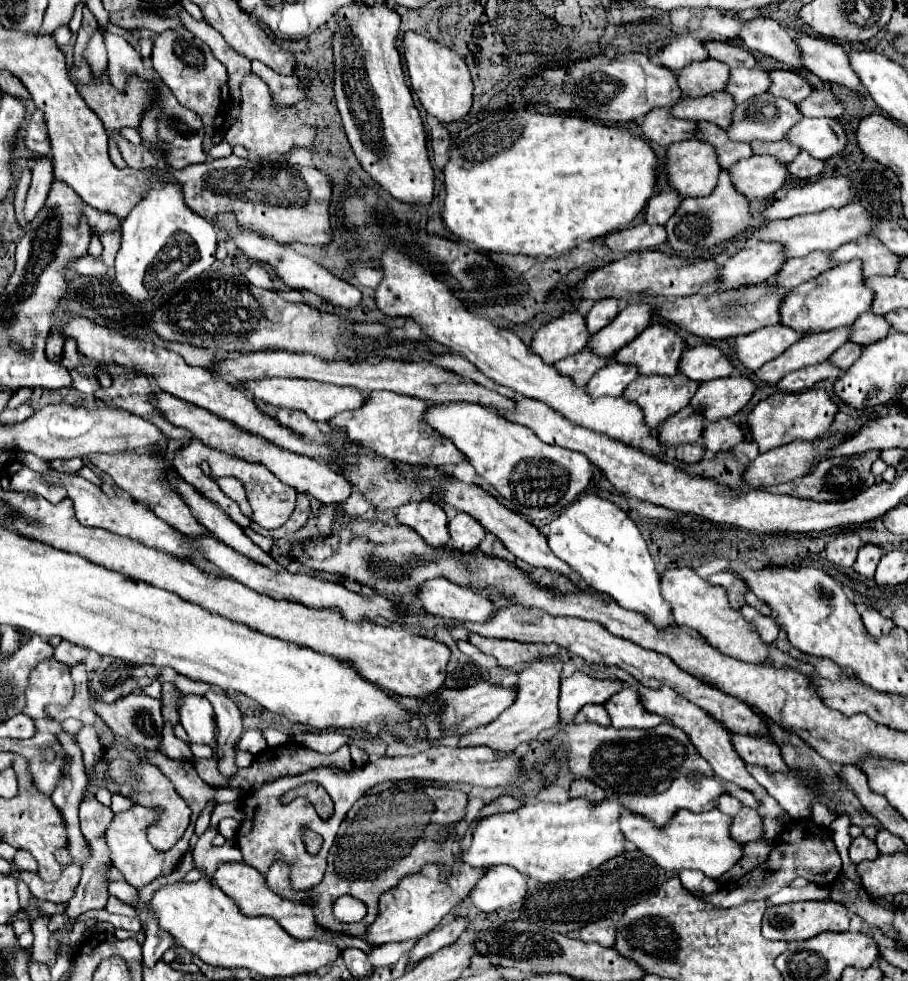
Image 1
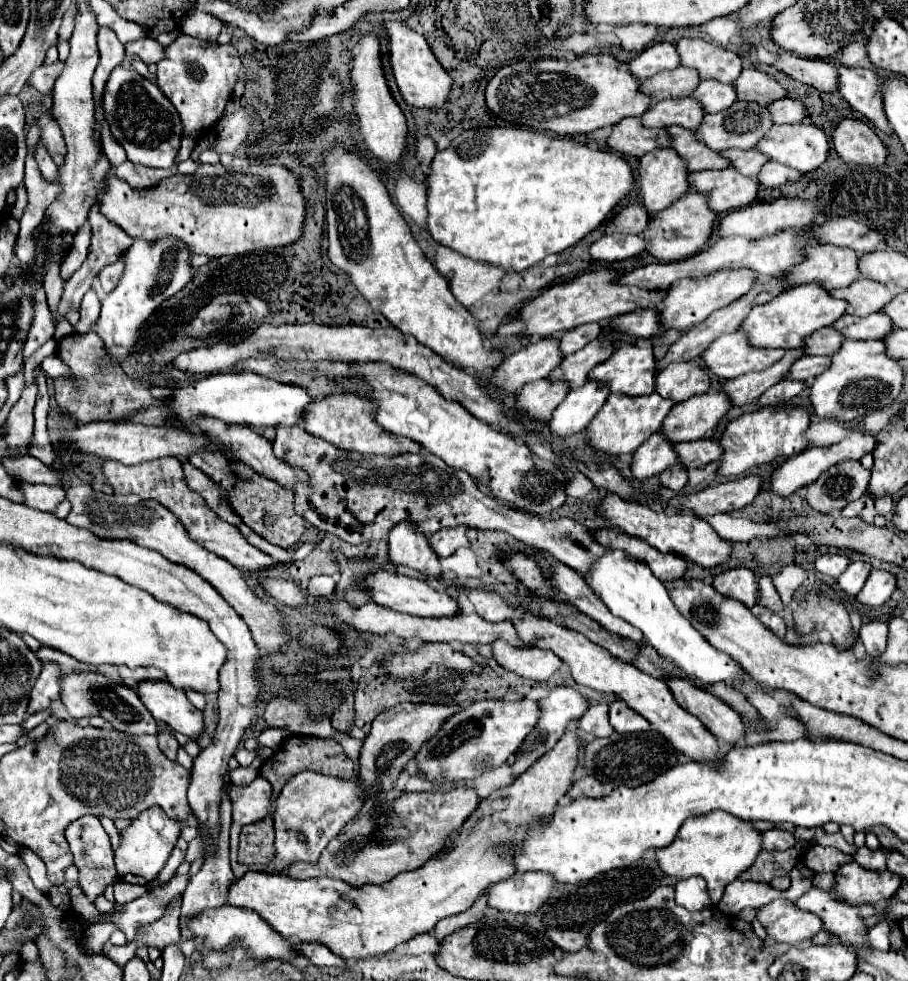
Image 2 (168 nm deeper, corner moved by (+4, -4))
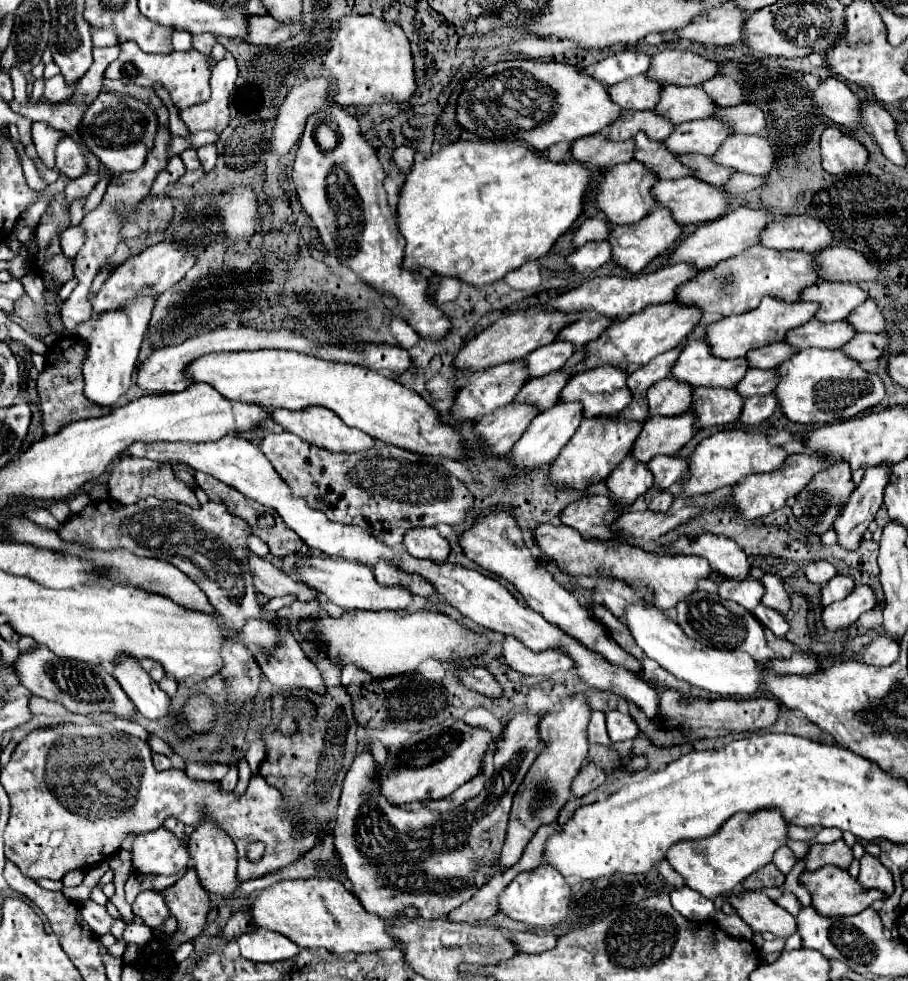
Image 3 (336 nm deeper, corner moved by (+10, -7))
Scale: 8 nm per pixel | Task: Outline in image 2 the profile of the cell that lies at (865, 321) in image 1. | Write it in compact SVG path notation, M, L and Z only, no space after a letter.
M831 327L817 329L803 343L803 355L831 355L839 349L841 341L843 341L843 335L839 331L835 331Z

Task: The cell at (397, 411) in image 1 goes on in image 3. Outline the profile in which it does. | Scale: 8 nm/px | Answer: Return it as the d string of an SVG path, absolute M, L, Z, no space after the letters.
M313 406L313 408L303 408L303 410L283 410L283 408L275 408L273 410L273 420L279 422L285 430L297 434L301 440L321 446L329 452L361 452L361 450L369 450L375 446L375 440L371 436L365 436L365 432L357 430L357 428L349 428L347 424L341 424L341 418L335 412L329 412L329 408L321 408L321 406Z

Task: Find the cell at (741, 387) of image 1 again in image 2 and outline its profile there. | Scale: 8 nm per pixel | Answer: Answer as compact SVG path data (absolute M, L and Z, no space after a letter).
M723 393L695 395L683 403L677 403L661 423L659 431L665 433L671 443L703 439L715 429L729 407L731 403Z

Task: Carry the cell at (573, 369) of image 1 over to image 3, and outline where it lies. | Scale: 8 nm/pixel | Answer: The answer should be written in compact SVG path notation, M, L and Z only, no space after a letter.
M511 402L483 416L475 430L487 442L487 446L491 446L493 454L503 456L513 448L513 444L521 438L521 434L537 414L539 410L533 408L533 404Z

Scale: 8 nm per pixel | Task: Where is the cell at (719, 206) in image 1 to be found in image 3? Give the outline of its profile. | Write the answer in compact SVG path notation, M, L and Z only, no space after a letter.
M653 208L653 212L649 212L649 216L645 216L643 220L639 220L637 224L629 224L629 226L613 226L611 228L611 236L607 238L613 244L613 262L617 262L619 266L625 266L631 272L641 272L649 262L653 262L657 256L661 256L665 250L673 248L675 242L683 236L683 226L675 222L673 214L669 212L669 208Z

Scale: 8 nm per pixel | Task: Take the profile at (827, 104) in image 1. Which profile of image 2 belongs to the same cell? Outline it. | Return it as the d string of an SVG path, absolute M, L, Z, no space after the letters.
M779 99L779 101L773 101L769 107L769 113L771 113L771 121L773 125L783 125L783 123L797 123L805 117L805 109L799 101L795 99Z

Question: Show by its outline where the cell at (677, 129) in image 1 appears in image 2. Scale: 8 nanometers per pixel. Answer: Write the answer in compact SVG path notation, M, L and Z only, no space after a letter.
M627 117L613 125L607 147L627 157L641 157L653 149L669 147L669 141L665 129L647 129L641 125L639 117Z

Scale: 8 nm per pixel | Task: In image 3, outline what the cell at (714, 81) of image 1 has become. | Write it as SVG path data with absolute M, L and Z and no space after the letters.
M641 74L621 84L609 86L609 96L623 108L623 110L653 110L659 102L663 84L657 80Z

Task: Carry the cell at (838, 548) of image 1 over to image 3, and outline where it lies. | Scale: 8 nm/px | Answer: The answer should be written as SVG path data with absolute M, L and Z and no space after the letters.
M827 560L809 562L809 564L807 564L807 572L805 572L805 576L807 576L809 582L813 582L813 584L821 584L821 586L823 586L825 582L829 582L835 574L837 574L835 566L829 564Z

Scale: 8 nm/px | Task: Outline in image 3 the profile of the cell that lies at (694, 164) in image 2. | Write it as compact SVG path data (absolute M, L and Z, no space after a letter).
M639 132L635 136L637 142L637 152L635 158L641 160L643 164L649 164L649 168L653 168L657 172L657 176L661 180L669 178L683 178L683 176L695 176L697 172L693 172L693 168L687 168L677 154L669 152L667 146L659 140L651 140L645 132Z

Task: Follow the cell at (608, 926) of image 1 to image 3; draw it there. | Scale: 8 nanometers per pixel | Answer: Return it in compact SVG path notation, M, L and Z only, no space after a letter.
M519 932L513 936L513 940L515 944L519 944L521 952L527 952L527 954L541 954L545 950L551 950L557 944L557 936L553 934L539 936L535 932Z

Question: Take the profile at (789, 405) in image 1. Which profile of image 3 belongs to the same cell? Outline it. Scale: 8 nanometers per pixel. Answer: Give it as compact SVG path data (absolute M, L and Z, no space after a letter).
M721 430L713 436L705 438L695 452L691 454L689 462L689 478L683 484L683 492L687 496L693 494L707 494L723 486L733 486L745 480L749 474L755 472L771 472L777 470L779 464L787 460L787 452L781 446L769 442L767 434L763 432L747 432L747 430Z

